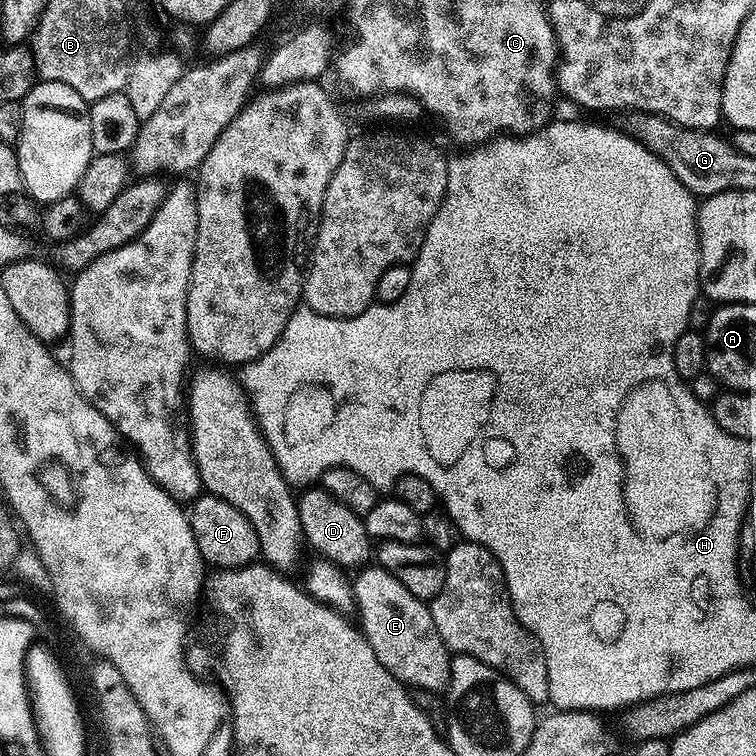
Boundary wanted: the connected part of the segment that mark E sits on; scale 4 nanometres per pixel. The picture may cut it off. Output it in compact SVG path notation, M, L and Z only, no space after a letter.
M364 566L355 573L352 589L356 595L355 611L360 611L358 627L370 642L378 662L409 689L421 688L443 693L452 677L452 656L434 626L432 609L425 601L414 598L394 574L379 566Z

